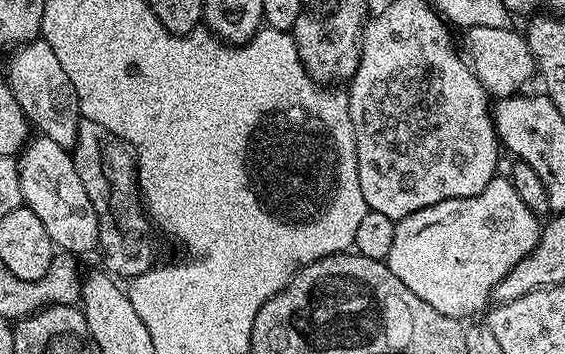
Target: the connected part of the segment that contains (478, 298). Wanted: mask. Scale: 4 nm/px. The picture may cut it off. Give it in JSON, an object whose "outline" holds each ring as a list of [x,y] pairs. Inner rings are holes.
{"outline":[[[496,177],[480,193],[463,199],[445,199],[436,205],[428,205],[408,217],[397,220],[392,237],[392,253],[388,253],[385,262],[436,313],[444,313],[459,321],[466,321],[482,306],[491,302],[496,285],[524,257],[532,253],[540,234],[539,216],[516,194],[509,178]]]}

